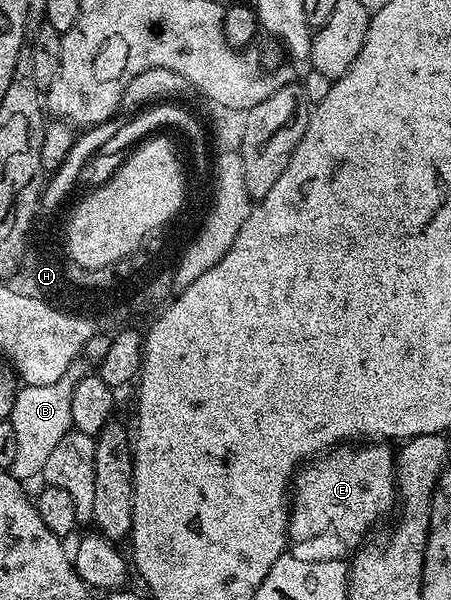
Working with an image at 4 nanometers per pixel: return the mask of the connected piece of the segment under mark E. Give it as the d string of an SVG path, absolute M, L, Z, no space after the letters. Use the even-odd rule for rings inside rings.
M363 442L358 446L336 446L318 458L304 463L293 477L293 491L289 496L289 519L287 535L292 541L303 544L318 536L336 536L339 540L362 541L367 531L396 507L395 457L383 442Z

